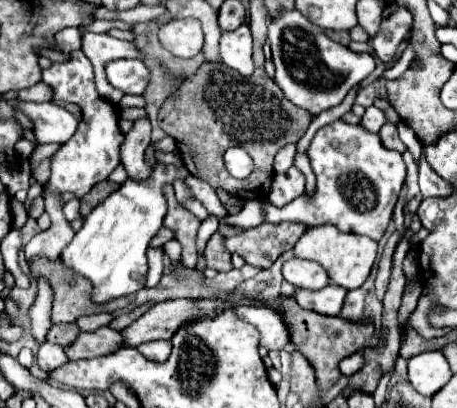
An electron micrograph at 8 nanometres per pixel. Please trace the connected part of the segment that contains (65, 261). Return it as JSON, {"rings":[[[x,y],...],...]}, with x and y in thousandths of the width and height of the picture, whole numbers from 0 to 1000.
{"rings":[[[344,404],[335,414],[330,439],[300,449],[278,439],[260,468],[243,473],[230,493],[221,493],[195,532],[186,532],[182,556],[164,571],[160,591],[133,620],[138,659],[155,659],[162,669],[199,689],[199,738],[208,748],[239,743],[260,728],[278,728],[317,703],[322,679],[322,605],[335,576],[352,561],[352,542],[361,532],[361,483],[352,458],[361,449],[379,449],[387,434],[405,439],[414,419],[405,409],[387,414],[379,404]]]}

